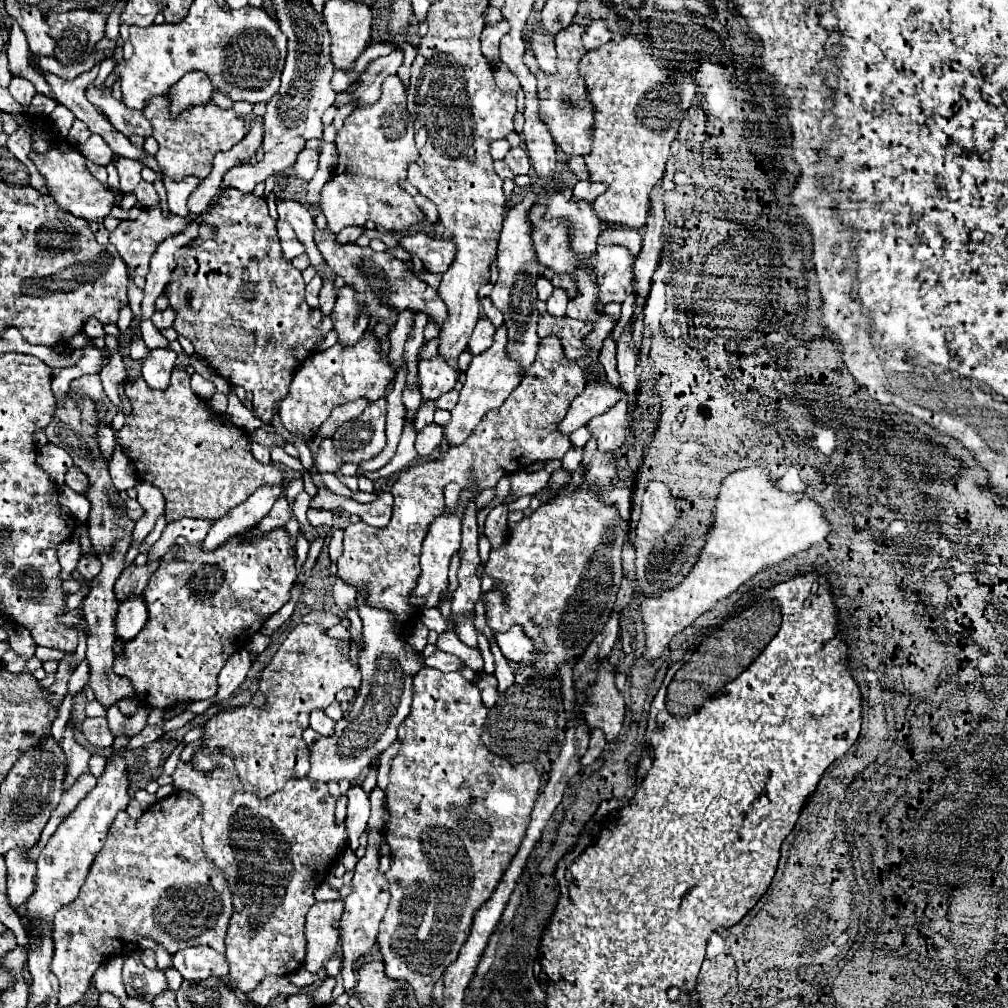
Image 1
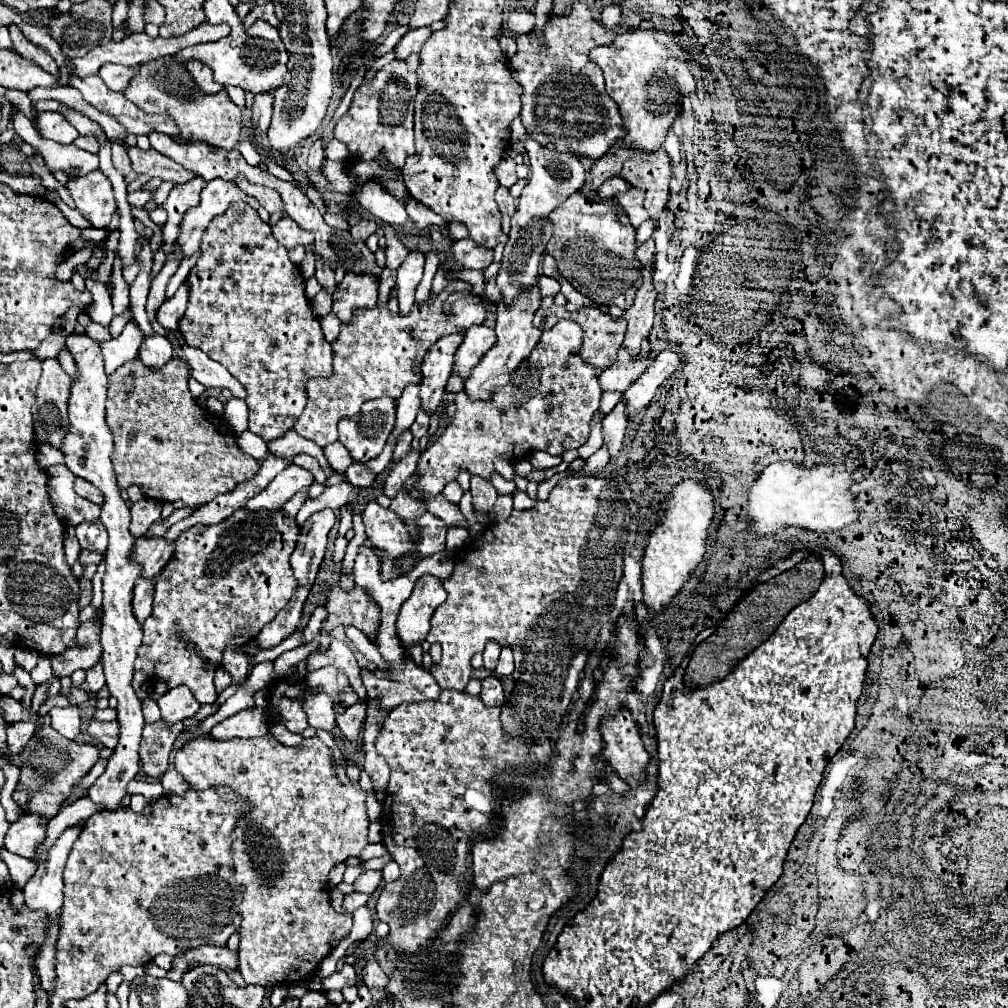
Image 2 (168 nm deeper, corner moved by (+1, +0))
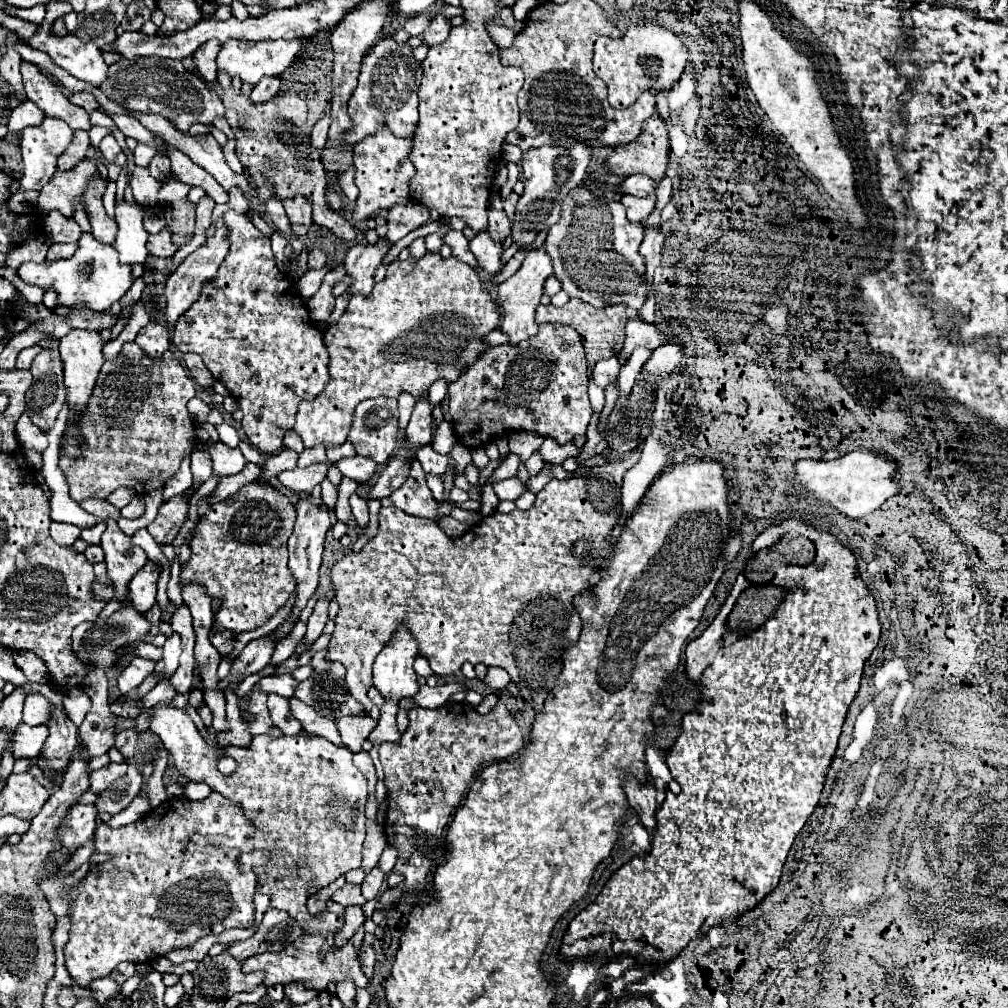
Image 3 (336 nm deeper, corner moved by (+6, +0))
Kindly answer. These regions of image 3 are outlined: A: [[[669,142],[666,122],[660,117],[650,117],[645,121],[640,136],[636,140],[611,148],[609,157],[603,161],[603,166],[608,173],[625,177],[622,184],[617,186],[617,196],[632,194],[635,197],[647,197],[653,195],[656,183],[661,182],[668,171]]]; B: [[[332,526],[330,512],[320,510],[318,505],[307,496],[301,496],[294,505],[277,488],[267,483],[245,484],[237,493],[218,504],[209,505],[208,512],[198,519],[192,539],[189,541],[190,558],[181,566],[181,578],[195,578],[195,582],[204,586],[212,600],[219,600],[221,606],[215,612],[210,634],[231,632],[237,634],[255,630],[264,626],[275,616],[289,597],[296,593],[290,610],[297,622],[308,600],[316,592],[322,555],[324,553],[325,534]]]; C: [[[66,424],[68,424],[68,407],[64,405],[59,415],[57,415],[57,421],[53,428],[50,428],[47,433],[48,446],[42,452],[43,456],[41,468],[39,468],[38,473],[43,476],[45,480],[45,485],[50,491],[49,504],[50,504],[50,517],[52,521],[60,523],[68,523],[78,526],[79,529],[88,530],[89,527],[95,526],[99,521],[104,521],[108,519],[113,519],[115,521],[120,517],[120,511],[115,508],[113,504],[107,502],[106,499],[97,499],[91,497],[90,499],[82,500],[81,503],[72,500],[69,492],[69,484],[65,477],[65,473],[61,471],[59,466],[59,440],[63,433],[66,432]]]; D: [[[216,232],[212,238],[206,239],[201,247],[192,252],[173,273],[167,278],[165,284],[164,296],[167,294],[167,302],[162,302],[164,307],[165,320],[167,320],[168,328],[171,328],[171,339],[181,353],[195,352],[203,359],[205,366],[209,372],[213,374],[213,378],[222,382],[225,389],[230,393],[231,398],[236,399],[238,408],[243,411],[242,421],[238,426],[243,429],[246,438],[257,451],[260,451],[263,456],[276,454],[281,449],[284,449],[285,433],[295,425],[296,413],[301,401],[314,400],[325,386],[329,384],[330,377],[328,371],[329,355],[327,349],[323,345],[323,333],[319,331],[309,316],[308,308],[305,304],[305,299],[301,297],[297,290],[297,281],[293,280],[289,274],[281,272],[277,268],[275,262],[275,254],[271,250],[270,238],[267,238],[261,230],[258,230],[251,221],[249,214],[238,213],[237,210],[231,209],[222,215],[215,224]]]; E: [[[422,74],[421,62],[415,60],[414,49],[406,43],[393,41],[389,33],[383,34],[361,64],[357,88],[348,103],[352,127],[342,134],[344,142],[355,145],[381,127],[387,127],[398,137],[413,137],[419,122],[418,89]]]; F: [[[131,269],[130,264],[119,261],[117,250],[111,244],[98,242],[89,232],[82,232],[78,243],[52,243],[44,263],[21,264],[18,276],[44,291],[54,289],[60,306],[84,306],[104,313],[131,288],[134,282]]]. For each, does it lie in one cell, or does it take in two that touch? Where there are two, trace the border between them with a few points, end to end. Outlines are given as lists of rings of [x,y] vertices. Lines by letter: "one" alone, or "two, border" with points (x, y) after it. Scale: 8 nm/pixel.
A: two, border (625, 177), (629, 174), (639, 173), (647, 175), (655, 183)
B: two, border (295, 505), (294, 524), (286, 545), (287, 566), (295, 580), (295, 591)
C: two, border (80, 503), (86, 511), (95, 515), (100, 520)
D: two, border (222, 219), (229, 242), (227, 253), (215, 274), (201, 285), (199, 295), (171, 328)
E: one
F: two, border (78, 243), (74, 252), (68, 257), (57, 258), (51, 262), (44, 263)

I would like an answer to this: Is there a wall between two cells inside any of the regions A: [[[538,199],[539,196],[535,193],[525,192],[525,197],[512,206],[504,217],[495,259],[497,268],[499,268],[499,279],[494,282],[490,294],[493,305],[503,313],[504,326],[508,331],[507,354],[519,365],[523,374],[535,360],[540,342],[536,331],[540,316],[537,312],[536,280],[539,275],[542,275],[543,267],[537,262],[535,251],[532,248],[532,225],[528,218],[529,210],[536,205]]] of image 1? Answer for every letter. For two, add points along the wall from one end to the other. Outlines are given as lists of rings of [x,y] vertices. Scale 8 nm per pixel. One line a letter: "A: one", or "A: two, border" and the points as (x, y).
A: one

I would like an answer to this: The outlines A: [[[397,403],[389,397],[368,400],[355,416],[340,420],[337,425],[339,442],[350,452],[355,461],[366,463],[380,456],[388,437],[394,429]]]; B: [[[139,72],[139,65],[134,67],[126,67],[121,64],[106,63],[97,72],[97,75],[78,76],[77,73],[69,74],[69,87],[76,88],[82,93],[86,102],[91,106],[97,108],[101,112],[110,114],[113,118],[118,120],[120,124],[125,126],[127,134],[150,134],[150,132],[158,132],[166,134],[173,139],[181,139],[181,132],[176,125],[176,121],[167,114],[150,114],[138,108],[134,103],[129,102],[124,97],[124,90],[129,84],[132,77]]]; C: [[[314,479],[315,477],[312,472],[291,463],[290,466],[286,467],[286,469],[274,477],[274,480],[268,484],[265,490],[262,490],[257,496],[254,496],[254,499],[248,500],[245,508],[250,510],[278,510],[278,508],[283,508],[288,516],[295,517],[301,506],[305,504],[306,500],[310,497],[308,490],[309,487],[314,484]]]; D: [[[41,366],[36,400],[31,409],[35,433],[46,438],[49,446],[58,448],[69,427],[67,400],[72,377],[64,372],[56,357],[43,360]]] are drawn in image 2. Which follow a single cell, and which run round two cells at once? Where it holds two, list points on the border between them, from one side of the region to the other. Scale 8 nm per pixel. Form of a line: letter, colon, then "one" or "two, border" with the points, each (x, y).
A: one
B: two, border (96, 75), (112, 90), (123, 93)
C: two, border (308, 487), (303, 487), (297, 491), (283, 507)
D: one

